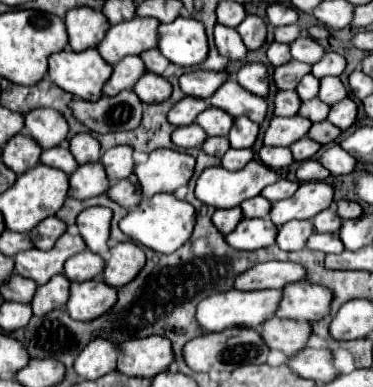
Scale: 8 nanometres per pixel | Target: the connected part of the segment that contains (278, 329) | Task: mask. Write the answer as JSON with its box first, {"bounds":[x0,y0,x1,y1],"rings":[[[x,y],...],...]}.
{"bounds":[259,317,311,357],"rings":[[[271,317],[261,323],[259,335],[265,339],[269,349],[283,351],[287,357],[291,357],[305,347],[307,337],[311,335],[311,325],[307,321]]]}

